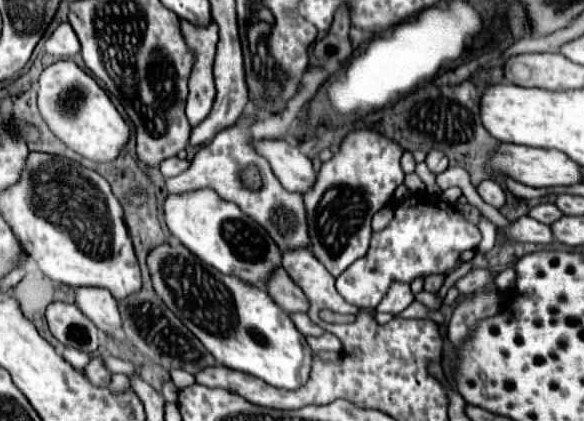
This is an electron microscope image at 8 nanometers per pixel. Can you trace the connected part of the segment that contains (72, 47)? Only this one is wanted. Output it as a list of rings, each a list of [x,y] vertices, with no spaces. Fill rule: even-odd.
[[[68,22],[60,24],[54,34],[46,40],[46,52],[58,58],[72,58],[80,52],[80,42],[72,30],[72,26]]]

